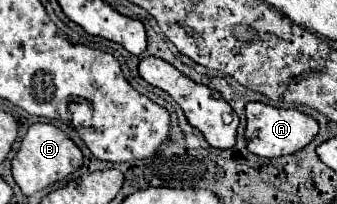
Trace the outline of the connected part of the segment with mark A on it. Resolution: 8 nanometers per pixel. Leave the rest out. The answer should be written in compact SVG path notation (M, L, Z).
M251 101L245 105L245 111L247 111L247 127L245 127L247 149L259 157L273 159L273 157L297 153L305 145L309 145L319 131L317 121L297 109L277 109L265 103Z

